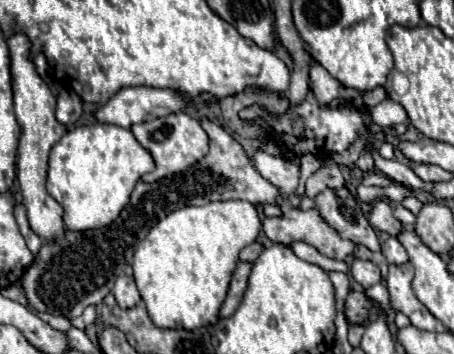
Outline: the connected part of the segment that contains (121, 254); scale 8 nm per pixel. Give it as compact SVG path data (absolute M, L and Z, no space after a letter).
M202 118L202 128L210 136L210 152L200 162L192 164L184 172L152 184L138 182L132 190L128 206L110 226L88 232L68 230L62 240L46 242L42 246L38 258L22 278L26 298L36 310L50 312L54 316L76 318L84 312L84 308L100 306L104 296L112 290L118 266L122 262L124 266L126 262L132 262L136 244L148 234L152 224L162 220L168 212L184 206L208 204L212 200L248 200L250 204L276 204L278 208L288 204L282 192L252 168L252 162L248 160L242 146L230 134L226 134L220 124Z

